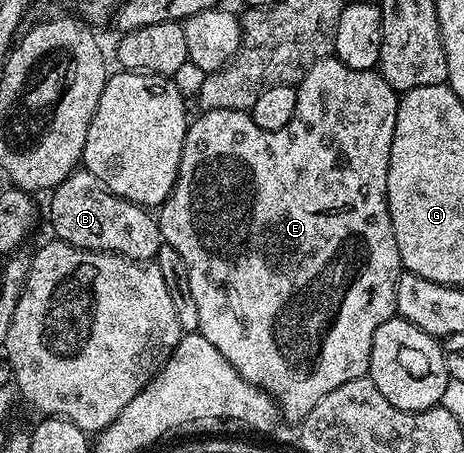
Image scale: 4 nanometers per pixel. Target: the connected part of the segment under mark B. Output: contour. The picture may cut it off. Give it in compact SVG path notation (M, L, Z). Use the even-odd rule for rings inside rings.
M84 169L73 171L58 187L53 188L48 199L52 234L64 243L88 251L106 251L112 255L122 255L134 259L137 263L156 260L157 251L163 245L156 218L146 208L102 187L99 177L95 177L91 172Z

